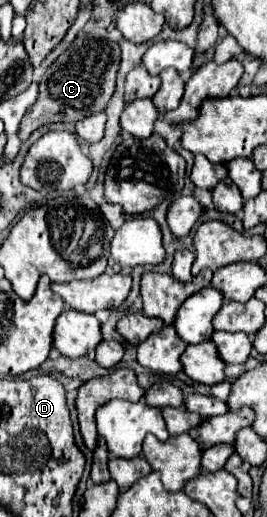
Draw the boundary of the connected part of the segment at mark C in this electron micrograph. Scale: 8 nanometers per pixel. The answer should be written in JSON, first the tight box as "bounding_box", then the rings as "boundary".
{"bounding_box":[19,37,121,141],"boundary":[[[77,37],[65,53],[57,57],[57,61],[47,69],[39,83],[39,97],[25,113],[19,139],[25,141],[35,129],[47,123],[77,123],[81,117],[89,117],[91,113],[99,113],[105,109],[109,97],[115,91],[115,75],[119,69],[121,53],[119,45],[111,39],[89,41]]]}

